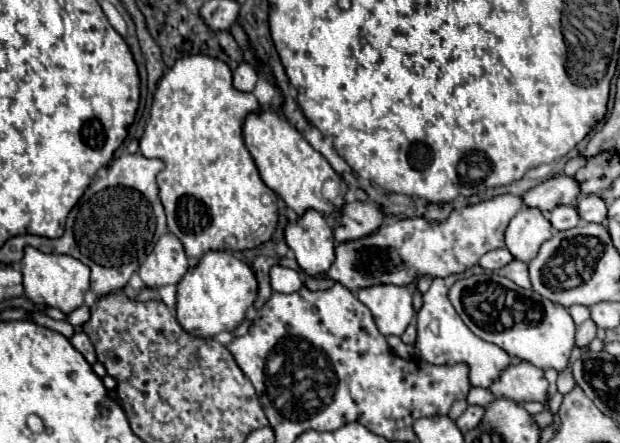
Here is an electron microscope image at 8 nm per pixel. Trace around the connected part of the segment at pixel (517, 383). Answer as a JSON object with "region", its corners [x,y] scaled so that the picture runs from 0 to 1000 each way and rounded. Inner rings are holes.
{"region":[[[855,817],[819,826],[790,880],[800,894],[816,894],[835,907],[884,907],[884,858],[877,849],[877,835],[858,826]]]}

